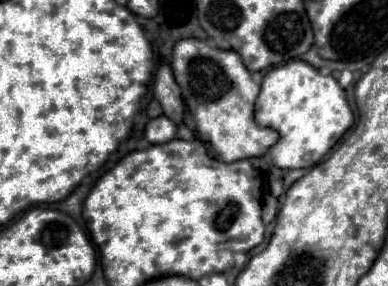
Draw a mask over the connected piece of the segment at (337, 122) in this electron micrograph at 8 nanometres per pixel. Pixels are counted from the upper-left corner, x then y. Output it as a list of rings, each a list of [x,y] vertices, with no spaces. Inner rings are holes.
[[[294,59],[270,69],[264,75],[262,89],[256,99],[256,121],[280,133],[280,141],[270,149],[276,167],[298,169],[314,167],[354,125],[352,109],[344,89],[332,75],[322,75],[306,61]]]

